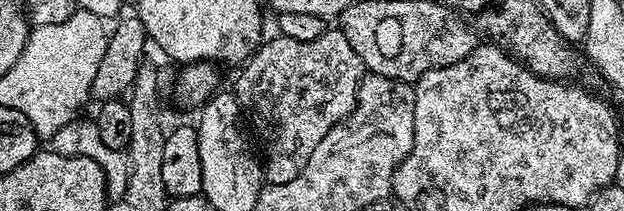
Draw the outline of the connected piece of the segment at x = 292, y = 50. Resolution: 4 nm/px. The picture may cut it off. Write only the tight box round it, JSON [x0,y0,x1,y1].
[234,28,366,185]

